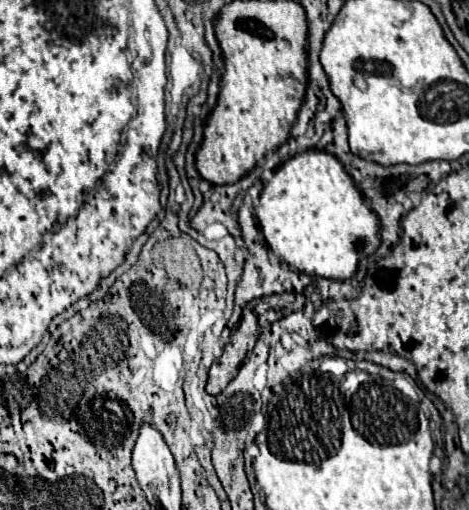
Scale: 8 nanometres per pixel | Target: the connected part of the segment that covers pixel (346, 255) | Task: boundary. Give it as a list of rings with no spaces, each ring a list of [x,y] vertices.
[[[311,149],[287,159],[263,187],[257,219],[271,251],[307,275],[349,279],[359,261],[381,245],[375,211],[363,201],[343,163],[327,151]]]

